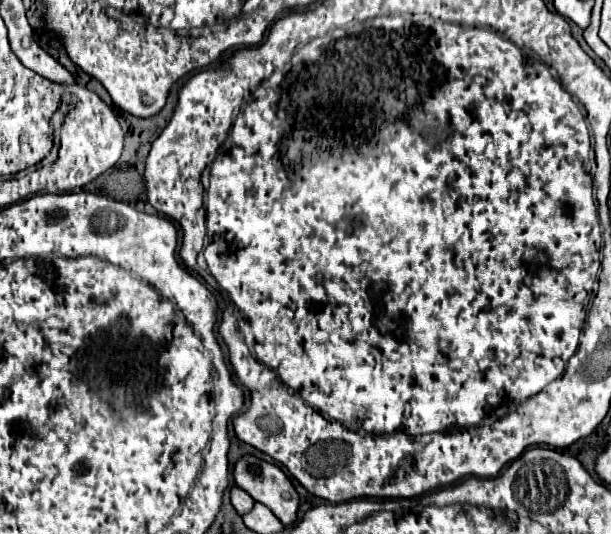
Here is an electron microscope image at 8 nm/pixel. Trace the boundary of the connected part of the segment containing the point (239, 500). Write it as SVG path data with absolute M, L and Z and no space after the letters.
M232 488L230 500L232 500L232 506L236 508L236 512L238 512L240 516L248 514L248 512L254 508L254 498L252 498L250 494L246 494L242 488Z

